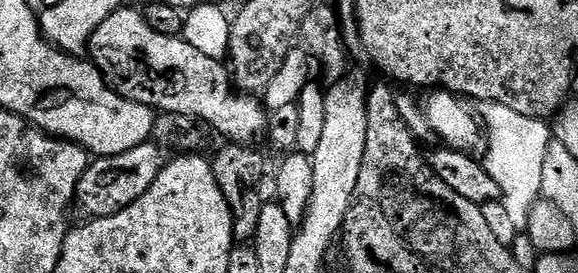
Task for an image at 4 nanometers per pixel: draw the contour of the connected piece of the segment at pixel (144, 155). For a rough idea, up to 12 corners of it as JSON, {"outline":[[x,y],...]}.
{"outline":[[153,142],[94,159],[77,187],[85,218],[131,206],[159,178]]}

